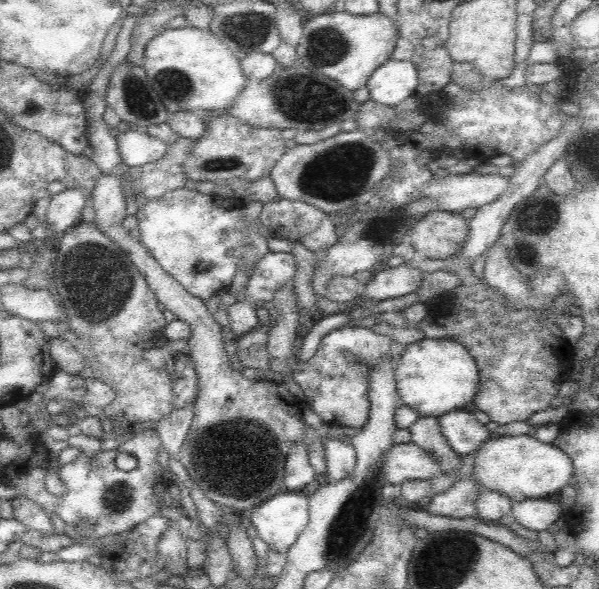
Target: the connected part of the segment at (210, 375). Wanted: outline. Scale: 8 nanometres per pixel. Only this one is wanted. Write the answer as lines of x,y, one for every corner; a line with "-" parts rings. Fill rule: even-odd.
122,162
114,171
100,176
91,201
95,212
94,223
130,256
158,301
192,328
187,352
198,376
198,391
193,420
178,458
194,484
212,501
240,511
258,507
276,493
282,493
282,469
285,469
288,450
294,443
303,440
308,426
303,420
304,401
294,396
285,384
246,379
243,372
235,371
230,366
230,356
222,341
223,328
210,314
206,302
186,292
174,277
161,268
140,239
126,231
123,221
127,217
127,202
122,177
128,168
-
238,419
246,425
218,426
230,425
230,421

